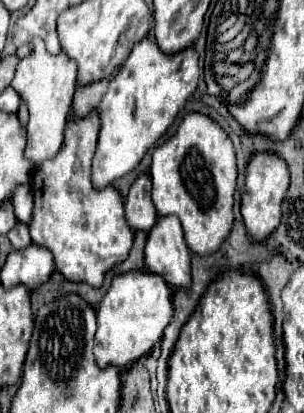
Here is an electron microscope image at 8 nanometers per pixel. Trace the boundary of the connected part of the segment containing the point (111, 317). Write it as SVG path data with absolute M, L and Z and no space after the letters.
M130 271L124 275L116 275L112 279L110 291L98 305L96 319L96 345L94 355L98 367L118 367L126 369L130 363L148 355L152 347L162 339L164 329L168 327L174 315L172 307L172 291L160 275L148 271Z

